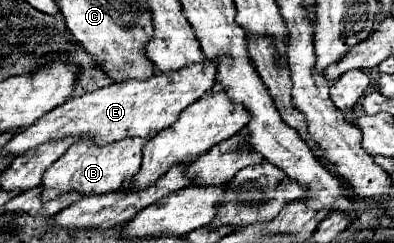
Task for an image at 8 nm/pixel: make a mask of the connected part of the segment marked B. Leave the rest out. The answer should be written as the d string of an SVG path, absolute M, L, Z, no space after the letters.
M82 137L74 143L46 173L42 179L42 201L50 201L60 197L62 193L82 193L82 195L104 195L122 189L140 169L142 163L142 147L148 139L126 137L122 141L114 141L108 145L96 145L92 139Z

